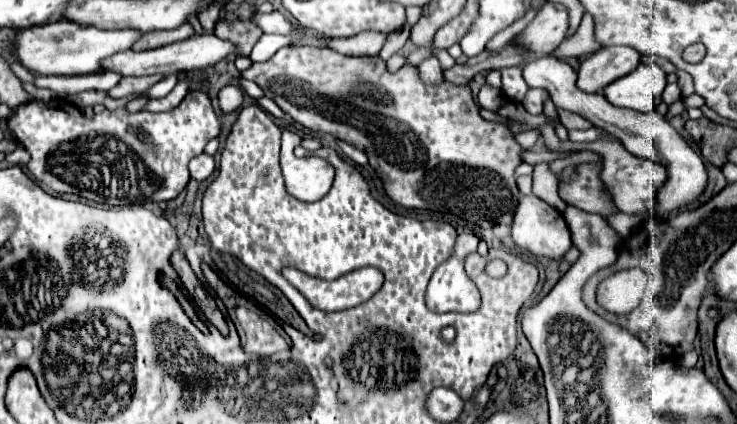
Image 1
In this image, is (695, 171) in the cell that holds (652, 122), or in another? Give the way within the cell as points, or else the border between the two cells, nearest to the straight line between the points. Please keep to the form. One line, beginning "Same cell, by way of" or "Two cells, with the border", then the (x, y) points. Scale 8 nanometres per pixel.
Same cell, by way of (672, 144)

